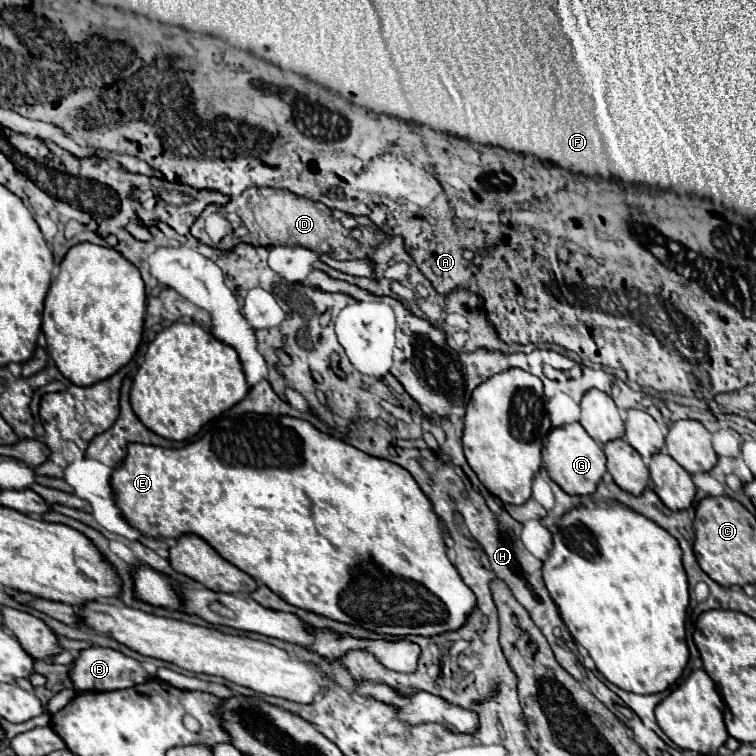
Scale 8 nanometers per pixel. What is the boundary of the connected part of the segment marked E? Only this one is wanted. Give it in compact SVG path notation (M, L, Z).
M243 414L235 418L221 416L215 420L215 430L211 430L211 434L205 434L199 440L179 450L171 450L171 448L165 450L147 444L129 444L123 464L113 470L111 492L125 520L143 536L179 538L181 534L197 534L211 548L215 548L227 562L235 564L255 580L267 584L275 594L279 594L289 604L329 616L339 622L359 624L381 636L407 636L407 634L433 636L433 634L457 630L465 624L467 614L475 608L475 594L465 586L459 572L455 570L455 566L449 562L445 554L445 542L441 534L443 524L435 516L431 502L421 492L413 476L405 468L393 462L373 458L341 440L335 440L319 432L307 420L289 418L289 416L261 416L261 414Z

